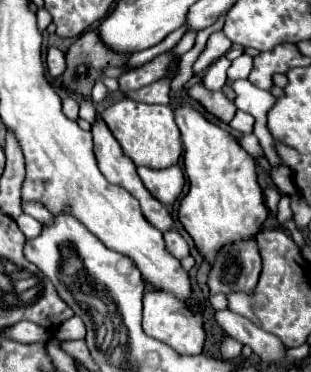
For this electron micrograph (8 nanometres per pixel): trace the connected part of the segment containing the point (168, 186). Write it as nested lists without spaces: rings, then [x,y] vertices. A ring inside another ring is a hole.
[[[140,166],[136,172],[138,172],[142,184],[146,186],[146,190],[164,206],[174,204],[174,200],[184,190],[184,174],[178,166],[162,168],[162,170]]]

